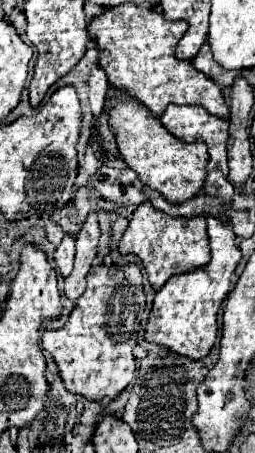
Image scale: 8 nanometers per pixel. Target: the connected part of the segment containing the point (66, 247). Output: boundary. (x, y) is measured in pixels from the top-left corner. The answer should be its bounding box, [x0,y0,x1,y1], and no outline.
[53,234,75,278]

